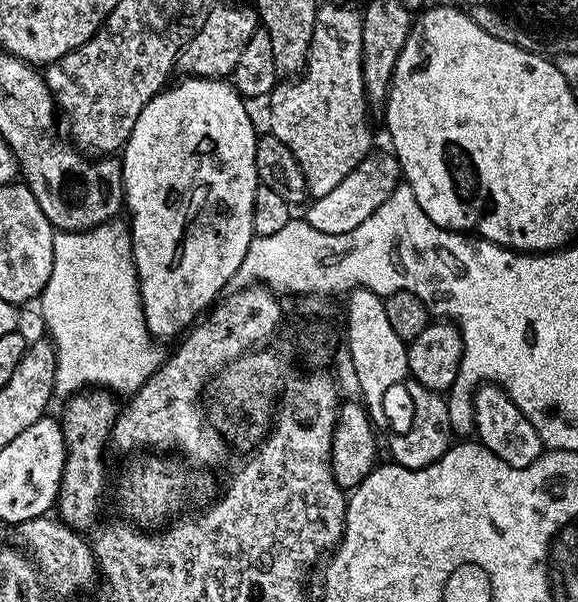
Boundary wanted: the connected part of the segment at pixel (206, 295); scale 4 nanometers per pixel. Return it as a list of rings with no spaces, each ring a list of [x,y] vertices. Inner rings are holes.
[[[184,78],[181,81],[181,84],[174,85],[175,83],[173,83],[156,93],[155,98],[144,107],[142,114],[138,114],[138,122],[134,122],[134,130],[122,149],[124,203],[126,212],[129,212],[127,215],[130,217],[132,230],[132,257],[136,263],[136,273],[140,279],[140,303],[144,305],[144,321],[148,331],[156,338],[176,335],[179,337],[185,329],[197,323],[198,315],[196,316],[196,312],[203,313],[205,311],[204,304],[212,306],[221,299],[222,293],[220,291],[224,287],[226,289],[229,287],[238,266],[242,266],[242,258],[246,258],[246,250],[252,241],[254,194],[258,187],[256,174],[258,131],[256,132],[255,126],[252,125],[252,116],[248,113],[247,106],[249,107],[249,105],[246,103],[245,97],[241,96],[224,78],[218,80]]]

